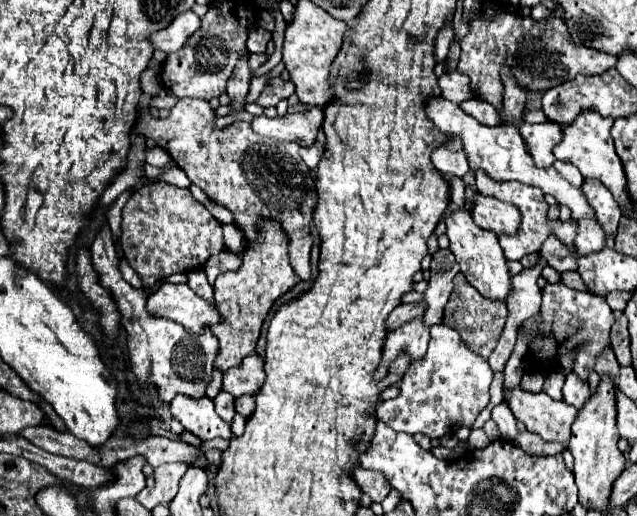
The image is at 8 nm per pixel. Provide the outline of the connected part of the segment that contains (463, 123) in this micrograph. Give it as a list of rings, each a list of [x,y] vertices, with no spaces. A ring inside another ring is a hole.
[[[430,96],[424,102],[424,112],[426,116],[436,124],[438,130],[442,130],[448,138],[458,136],[462,140],[466,158],[470,162],[470,168],[482,168],[484,172],[488,172],[494,180],[516,180],[522,184],[530,184],[540,188],[544,194],[554,196],[560,204],[568,206],[572,210],[572,218],[578,220],[580,228],[578,228],[578,238],[574,240],[574,246],[578,248],[578,254],[590,254],[590,252],[598,252],[604,246],[604,232],[600,228],[600,224],[596,222],[596,216],[592,212],[592,208],[586,204],[586,196],[582,194],[580,188],[570,186],[568,180],[564,180],[554,166],[550,168],[536,168],[536,164],[532,162],[530,154],[526,152],[524,140],[518,132],[516,126],[512,124],[500,124],[500,126],[482,126],[476,118],[470,118],[468,114],[464,114],[460,110],[458,104],[446,100],[444,96]]]

